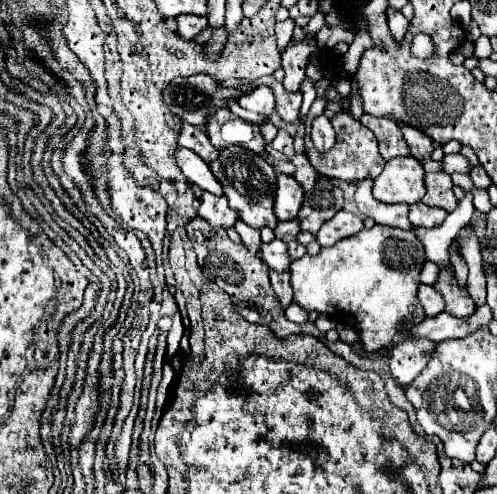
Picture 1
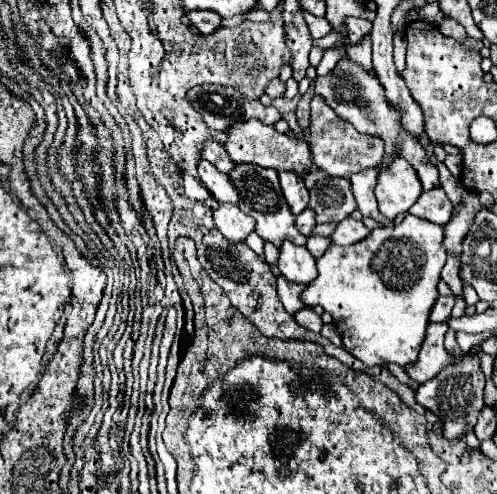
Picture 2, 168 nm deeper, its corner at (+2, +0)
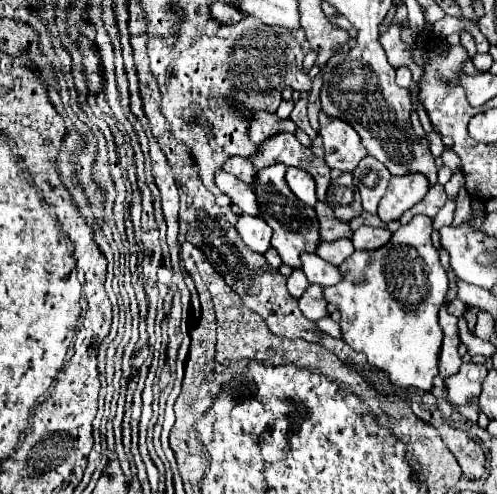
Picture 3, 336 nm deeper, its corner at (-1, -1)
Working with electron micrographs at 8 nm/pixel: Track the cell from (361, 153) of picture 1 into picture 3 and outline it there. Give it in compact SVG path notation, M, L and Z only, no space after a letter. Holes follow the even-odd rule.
M323 111L319 113L319 135L323 137L325 161L331 169L353 171L367 155L357 131L349 123L329 117Z

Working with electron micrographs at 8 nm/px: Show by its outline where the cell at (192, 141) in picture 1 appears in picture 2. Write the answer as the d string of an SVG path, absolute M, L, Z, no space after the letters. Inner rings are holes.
M208 140L202 148L202 158L212 162L220 172L232 172L232 168L236 164L232 164L232 160L228 160L228 152L226 148L220 144L220 142L214 142L214 140Z

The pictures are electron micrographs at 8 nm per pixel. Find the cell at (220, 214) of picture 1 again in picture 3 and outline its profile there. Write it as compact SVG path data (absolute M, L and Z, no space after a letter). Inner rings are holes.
M239 215L235 229L249 249L253 249L257 253L265 253L271 247L271 243L269 243L271 241L271 227L261 217Z

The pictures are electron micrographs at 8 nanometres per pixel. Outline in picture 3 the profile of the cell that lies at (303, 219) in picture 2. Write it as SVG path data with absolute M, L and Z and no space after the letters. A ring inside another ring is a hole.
M317 203L315 205L315 213L319 219L319 235L323 241L335 241L339 237L351 237L351 229L347 223L335 219L335 215L331 213L331 207L327 203Z

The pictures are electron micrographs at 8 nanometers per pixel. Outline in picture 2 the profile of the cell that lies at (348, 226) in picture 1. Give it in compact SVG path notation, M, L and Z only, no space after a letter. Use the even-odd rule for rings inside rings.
M346 218L346 220L342 220L338 224L336 232L330 238L338 246L352 246L352 244L364 240L366 236L370 236L370 230L362 222L352 220L352 218Z

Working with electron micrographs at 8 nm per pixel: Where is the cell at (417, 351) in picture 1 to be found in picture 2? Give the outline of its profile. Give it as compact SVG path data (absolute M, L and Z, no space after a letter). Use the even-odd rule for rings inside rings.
M446 322L440 324L428 324L426 340L420 348L420 356L416 364L410 364L406 368L406 374L418 382L432 380L436 372L442 372L448 364L454 364L454 356L444 348L444 334L448 330Z

